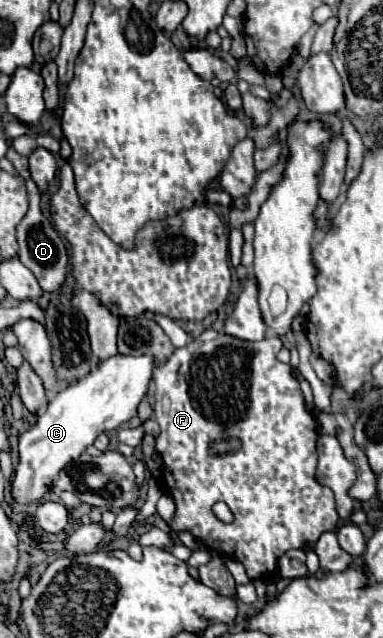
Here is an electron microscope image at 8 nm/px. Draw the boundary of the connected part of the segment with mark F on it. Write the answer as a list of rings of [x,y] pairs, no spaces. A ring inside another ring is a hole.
[[[206,330],[202,332],[194,342],[186,344],[184,348],[178,348],[172,352],[172,356],[156,366],[154,370],[154,382],[156,382],[156,392],[154,392],[154,416],[156,416],[156,422],[160,424],[160,436],[156,440],[156,450],[162,454],[162,460],[164,460],[164,482],[166,482],[166,492],[174,498],[176,502],[176,512],[172,516],[172,520],[168,520],[168,528],[172,534],[176,532],[190,532],[194,538],[198,538],[208,550],[214,550],[222,556],[228,556],[228,558],[236,558],[244,564],[246,568],[246,574],[250,580],[266,580],[266,572],[268,572],[268,578],[276,572],[276,562],[278,558],[292,550],[292,548],[302,548],[304,544],[308,542],[318,542],[318,538],[322,536],[322,532],[330,532],[330,530],[336,530],[336,524],[338,524],[338,514],[336,514],[336,502],[334,502],[334,492],[330,492],[330,488],[322,486],[316,482],[314,478],[314,472],[316,472],[316,438],[318,438],[318,426],[316,426],[316,420],[314,416],[306,410],[304,406],[304,396],[302,396],[302,390],[300,390],[300,384],[298,380],[292,376],[292,368],[290,364],[282,364],[276,360],[276,354],[278,350],[282,348],[282,340],[278,336],[272,336],[272,338],[264,338],[260,342],[242,342],[242,340],[236,340],[224,332],[214,332],[214,330]],[[228,436],[238,436],[242,446],[238,452],[232,452],[232,454],[226,454],[226,456],[210,456],[208,452],[208,444],[210,440],[224,440]],[[214,502],[226,502],[228,508],[232,510],[234,514],[234,522],[232,524],[224,524],[220,522],[214,512],[212,512],[212,506]]]

